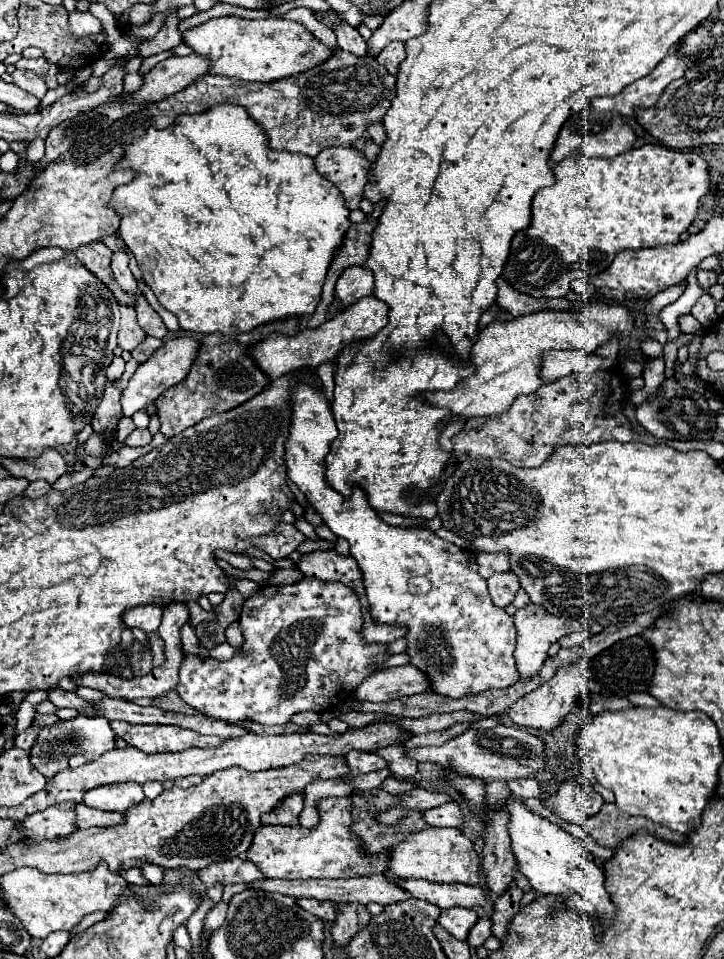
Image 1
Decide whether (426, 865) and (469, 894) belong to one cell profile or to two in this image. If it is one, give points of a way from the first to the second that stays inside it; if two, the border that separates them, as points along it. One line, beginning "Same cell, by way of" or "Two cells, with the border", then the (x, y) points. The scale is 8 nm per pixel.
Two cells, with the border (389, 870), (394, 875), (397, 875), (398, 877), (404, 879), (423, 879), (432, 883), (443, 884), (479, 884)

